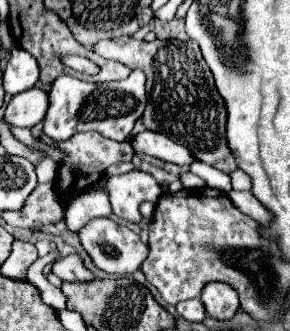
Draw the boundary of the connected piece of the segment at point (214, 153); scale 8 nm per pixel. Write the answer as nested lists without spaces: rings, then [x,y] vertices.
[[[134,37],[108,39],[94,45],[94,51],[106,59],[124,63],[130,69],[142,69],[148,77],[146,95],[148,103],[142,113],[146,129],[166,133],[176,143],[186,143],[190,153],[224,173],[236,171],[236,159],[226,139],[226,107],[216,91],[214,77],[194,41],[136,41]]]

